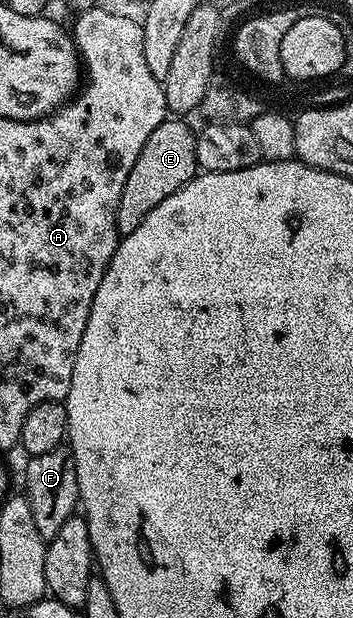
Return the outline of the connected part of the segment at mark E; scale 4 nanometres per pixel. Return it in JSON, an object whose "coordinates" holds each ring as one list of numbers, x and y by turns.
{"coordinates":[[180,117,165,119,158,129,154,129,154,133,150,133,146,145,142,145,142,153,138,153,138,161,134,161,134,169,130,169,126,185,122,185,122,197,118,197,116,230,121,236,134,233,150,209,162,205,166,197,178,193,178,189,196,178,196,131,188,128,184,122]]}

